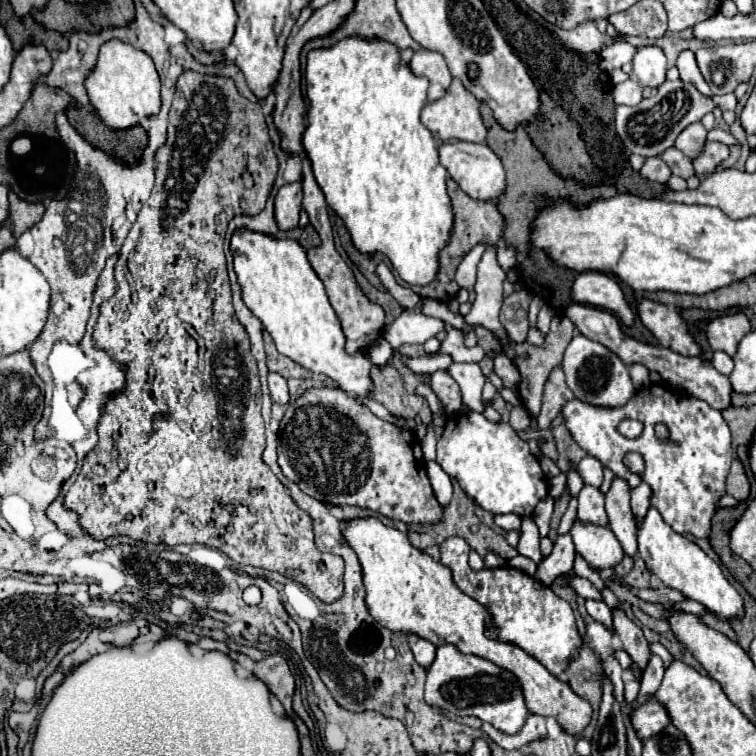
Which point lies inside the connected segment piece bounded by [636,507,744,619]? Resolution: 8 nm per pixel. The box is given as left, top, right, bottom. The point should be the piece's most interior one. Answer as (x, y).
(679, 563)

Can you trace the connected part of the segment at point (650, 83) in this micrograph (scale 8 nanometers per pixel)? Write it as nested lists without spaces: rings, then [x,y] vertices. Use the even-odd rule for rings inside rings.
[[[642,45],[634,55],[634,79],[642,87],[660,87],[666,81],[666,55],[658,45]]]

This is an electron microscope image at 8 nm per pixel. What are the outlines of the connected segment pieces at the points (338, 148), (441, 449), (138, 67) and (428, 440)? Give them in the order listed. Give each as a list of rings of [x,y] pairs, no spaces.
[[[344,37],[342,41],[338,41],[332,47],[322,47],[322,49],[312,49],[308,53],[308,65],[306,65],[306,95],[310,101],[308,107],[308,123],[306,123],[306,131],[302,137],[302,145],[306,151],[306,157],[312,163],[312,171],[314,177],[320,185],[320,189],[326,195],[328,205],[342,217],[342,221],[346,223],[354,245],[362,251],[362,253],[384,253],[394,269],[400,273],[400,277],[410,283],[410,285],[428,285],[438,271],[438,251],[448,243],[450,237],[450,229],[452,229],[452,209],[450,209],[450,197],[446,193],[446,169],[438,159],[438,147],[436,147],[436,139],[432,137],[432,133],[422,125],[420,121],[420,111],[426,103],[426,91],[428,91],[428,79],[426,77],[416,77],[410,69],[410,65],[402,63],[400,59],[400,51],[396,49],[396,45],[392,45],[390,41],[384,41],[380,37]]]
[[[460,413],[446,421],[444,435],[438,441],[436,463],[460,483],[468,497],[494,515],[516,513],[532,517],[534,507],[548,495],[548,481],[528,443],[508,423],[492,423],[482,413]]]
[[[106,41],[98,51],[98,61],[84,81],[88,99],[112,129],[126,129],[140,123],[144,117],[160,111],[160,77],[152,65],[152,57],[124,41]]]
[[[428,425],[428,435],[422,441],[422,453],[424,453],[426,461],[434,461],[436,459],[436,435],[434,435],[430,425]]]

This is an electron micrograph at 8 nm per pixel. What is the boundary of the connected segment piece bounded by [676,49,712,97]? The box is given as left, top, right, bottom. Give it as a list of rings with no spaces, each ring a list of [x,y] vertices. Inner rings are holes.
[[[684,49],[680,51],[678,55],[678,61],[676,61],[676,67],[680,71],[680,79],[686,81],[686,83],[692,83],[700,93],[712,97],[712,91],[708,87],[708,83],[704,81],[704,77],[700,75],[700,69],[696,65],[696,59],[694,59],[694,53],[690,49]]]

